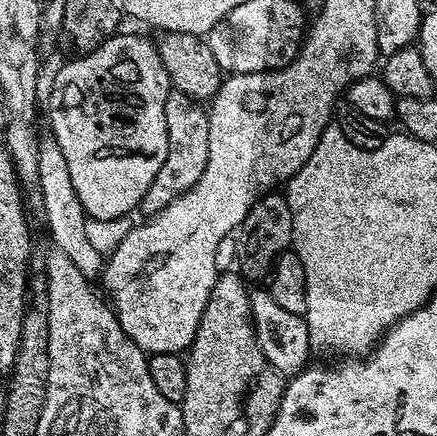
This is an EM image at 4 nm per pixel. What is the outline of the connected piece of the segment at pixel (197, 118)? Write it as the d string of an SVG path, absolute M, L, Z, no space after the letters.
M177 91L169 92L166 99L166 131L168 132L168 150L166 151L166 163L154 175L154 183L146 191L146 195L140 200L139 212L144 212L145 218L156 216L162 212L175 197L181 197L202 175L206 167L206 159L210 151L210 135L208 134L208 115L205 106L195 101L190 95Z

